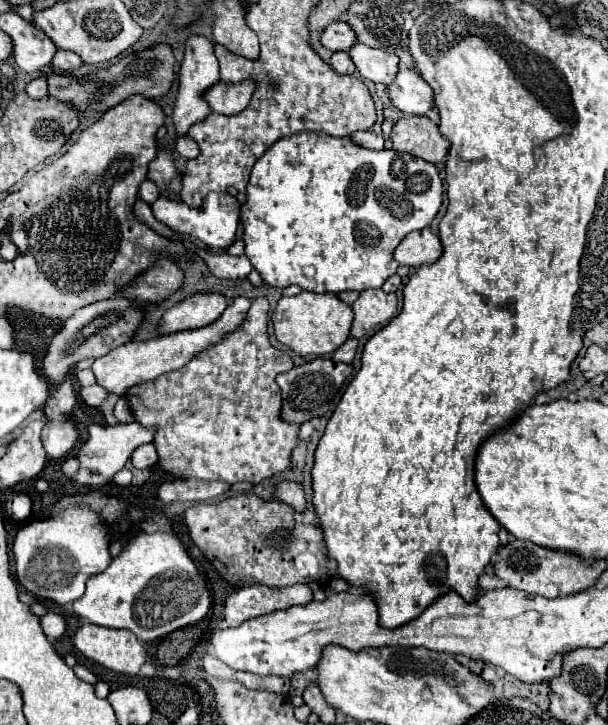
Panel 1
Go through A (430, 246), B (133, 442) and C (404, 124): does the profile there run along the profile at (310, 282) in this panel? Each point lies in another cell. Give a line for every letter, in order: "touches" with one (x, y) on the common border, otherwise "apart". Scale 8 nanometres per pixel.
A: touches (402, 239)
B: apart
C: touches (411, 155)

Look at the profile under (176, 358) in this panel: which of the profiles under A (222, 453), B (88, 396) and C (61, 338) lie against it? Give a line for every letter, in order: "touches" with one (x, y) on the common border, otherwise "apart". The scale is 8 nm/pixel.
A: touches (200, 351)
B: touches (103, 388)
C: touches (113, 349)

